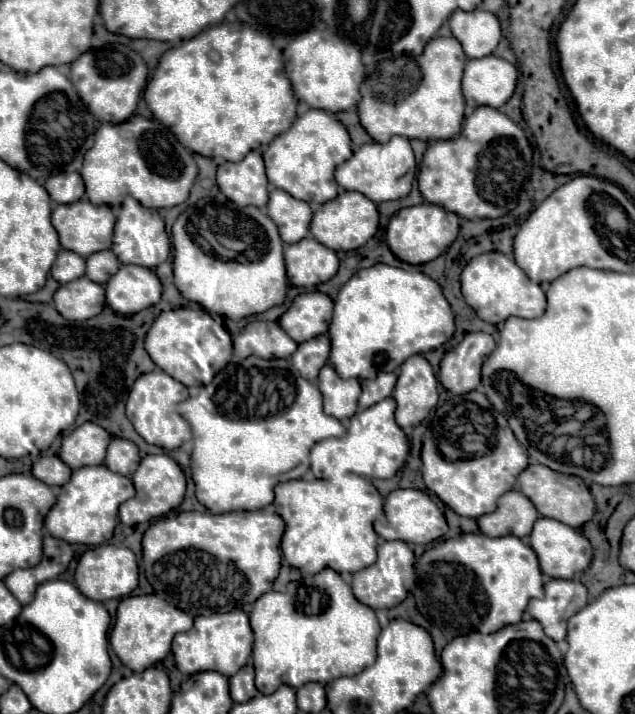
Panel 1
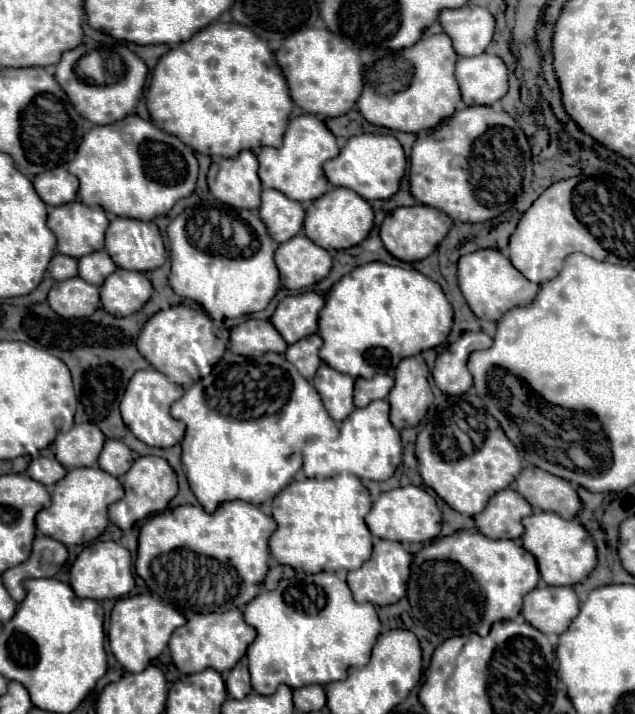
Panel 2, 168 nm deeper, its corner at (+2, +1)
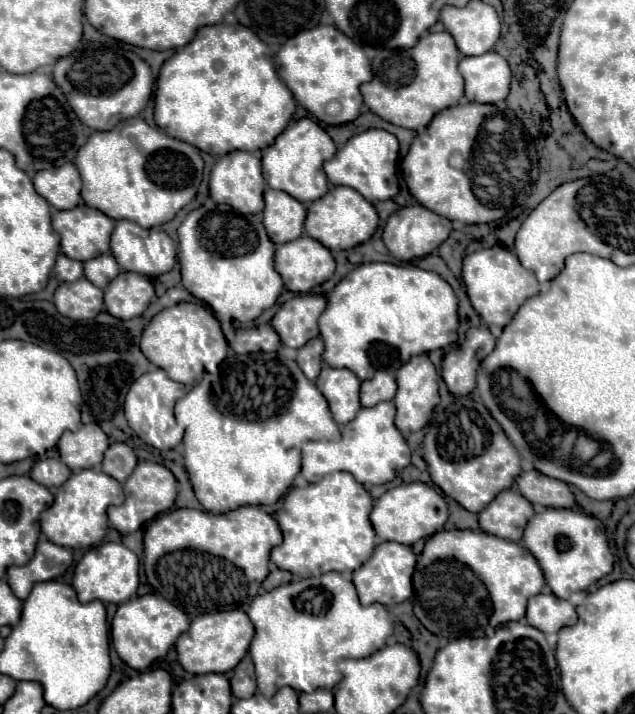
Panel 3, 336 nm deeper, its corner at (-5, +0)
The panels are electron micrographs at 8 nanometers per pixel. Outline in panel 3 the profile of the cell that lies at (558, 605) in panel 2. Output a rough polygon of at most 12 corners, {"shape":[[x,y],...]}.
{"shape":[[554,594],[528,600],[526,622],[544,634],[576,622],[576,608]]}

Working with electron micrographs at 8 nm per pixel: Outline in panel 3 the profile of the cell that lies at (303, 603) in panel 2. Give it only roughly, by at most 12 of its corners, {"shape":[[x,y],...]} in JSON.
{"shape":[[338,572],[258,594],[258,692],[334,688],[392,620]]}

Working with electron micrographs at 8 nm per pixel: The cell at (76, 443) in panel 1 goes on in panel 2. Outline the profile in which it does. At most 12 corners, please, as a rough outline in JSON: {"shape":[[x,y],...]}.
{"shape":[[79,423],[55,439],[55,457],[69,471],[95,467],[105,435]]}

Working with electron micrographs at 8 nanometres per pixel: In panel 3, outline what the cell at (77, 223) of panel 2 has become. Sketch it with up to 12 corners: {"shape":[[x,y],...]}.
{"shape":[[86,204],[54,212],[62,252],[110,252],[112,218]]}

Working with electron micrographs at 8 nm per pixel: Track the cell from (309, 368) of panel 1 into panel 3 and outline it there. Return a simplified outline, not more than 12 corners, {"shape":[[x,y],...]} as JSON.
{"shape":[[322,338],[298,350],[296,364],[316,380],[322,370]]}

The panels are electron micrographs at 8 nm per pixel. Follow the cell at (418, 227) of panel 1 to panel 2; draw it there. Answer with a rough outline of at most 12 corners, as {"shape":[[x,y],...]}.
{"shape":[[419,203],[397,207],[381,239],[405,263],[429,257],[453,221]]}

